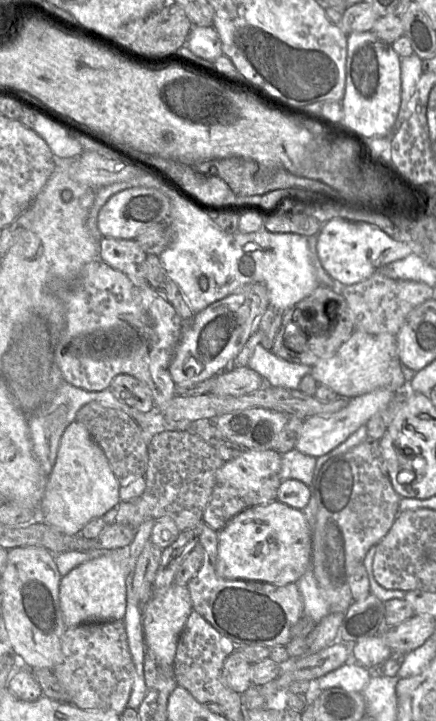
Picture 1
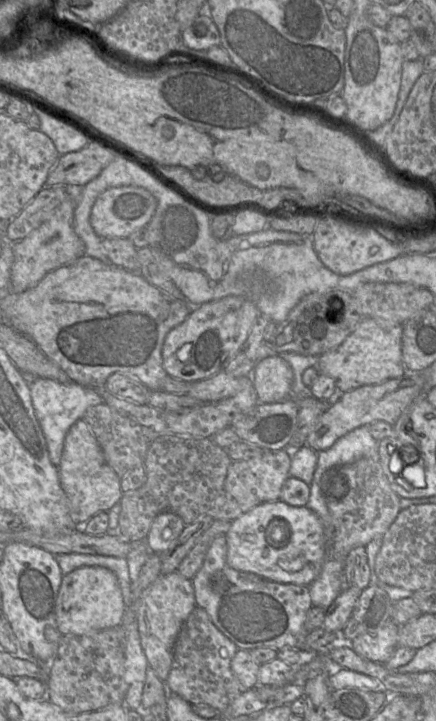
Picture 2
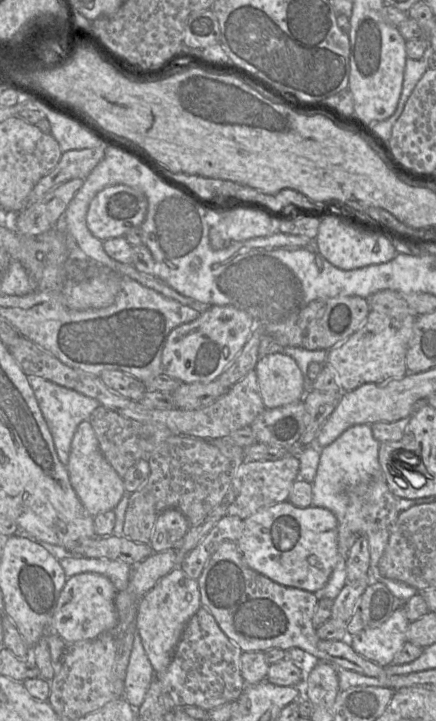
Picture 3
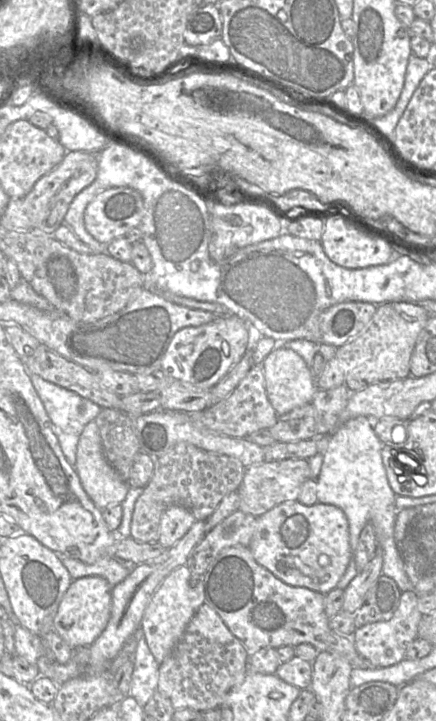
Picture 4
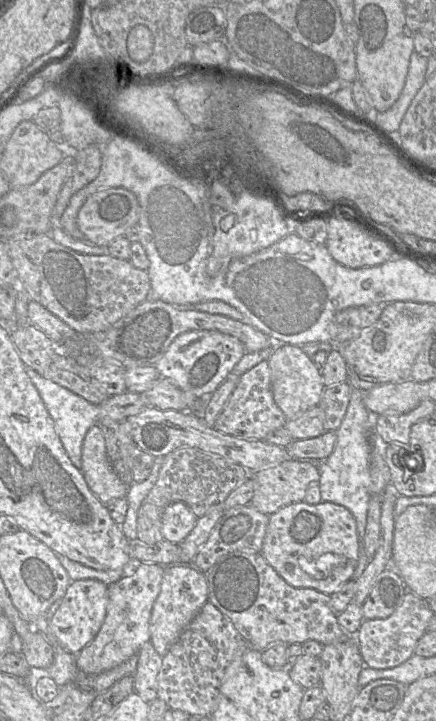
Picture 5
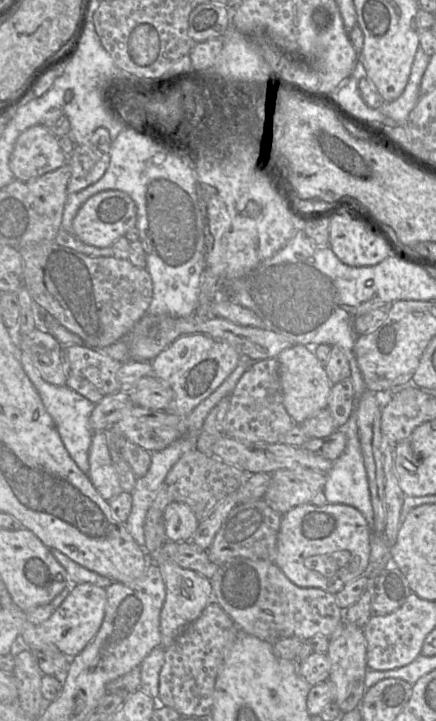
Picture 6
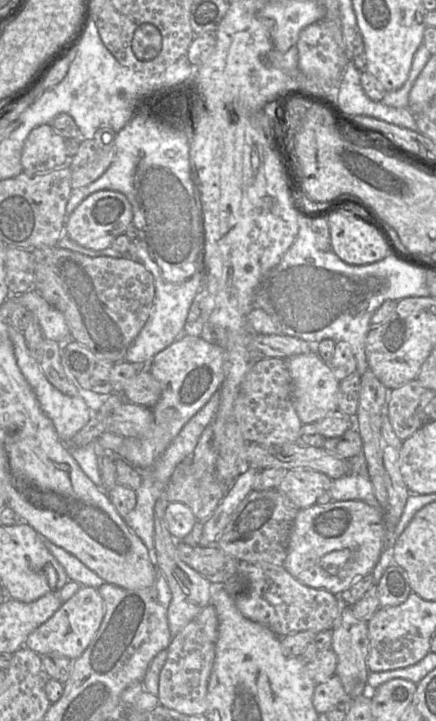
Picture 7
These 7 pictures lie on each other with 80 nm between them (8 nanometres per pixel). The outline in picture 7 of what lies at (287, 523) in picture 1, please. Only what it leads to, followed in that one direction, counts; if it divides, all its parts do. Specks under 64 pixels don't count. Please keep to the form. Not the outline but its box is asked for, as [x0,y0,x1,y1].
[284,500,385,595]

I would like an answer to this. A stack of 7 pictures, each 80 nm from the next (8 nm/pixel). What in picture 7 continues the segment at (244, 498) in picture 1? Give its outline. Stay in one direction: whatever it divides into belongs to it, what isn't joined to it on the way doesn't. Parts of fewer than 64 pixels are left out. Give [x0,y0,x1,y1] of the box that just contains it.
[278,469,332,509]

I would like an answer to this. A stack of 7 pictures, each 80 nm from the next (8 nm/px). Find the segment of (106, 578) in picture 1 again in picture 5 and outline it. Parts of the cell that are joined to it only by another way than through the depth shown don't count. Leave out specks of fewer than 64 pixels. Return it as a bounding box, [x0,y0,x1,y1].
[49,579,108,654]

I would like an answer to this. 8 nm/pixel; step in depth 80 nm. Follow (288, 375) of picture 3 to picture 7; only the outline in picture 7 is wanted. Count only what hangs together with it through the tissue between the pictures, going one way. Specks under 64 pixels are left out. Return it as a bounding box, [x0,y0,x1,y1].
[285,351,340,424]

